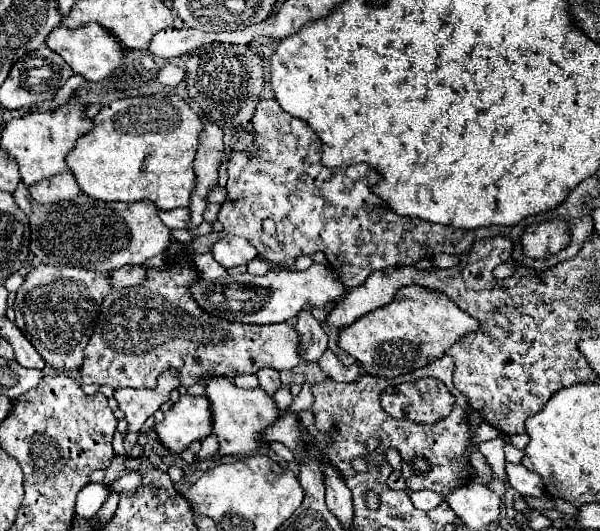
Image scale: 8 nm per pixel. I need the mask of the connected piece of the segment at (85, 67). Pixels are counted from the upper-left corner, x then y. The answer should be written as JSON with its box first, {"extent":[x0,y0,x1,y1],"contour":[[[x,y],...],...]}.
{"extent":[45,22,125,80],"contour":[[[95,22],[79,26],[75,30],[57,26],[47,36],[45,44],[47,44],[47,48],[51,48],[59,56],[63,56],[63,60],[73,68],[73,74],[79,74],[85,80],[103,80],[103,78],[111,76],[113,70],[119,68],[125,58],[125,52],[119,48],[119,42],[115,42],[115,36]]]}

